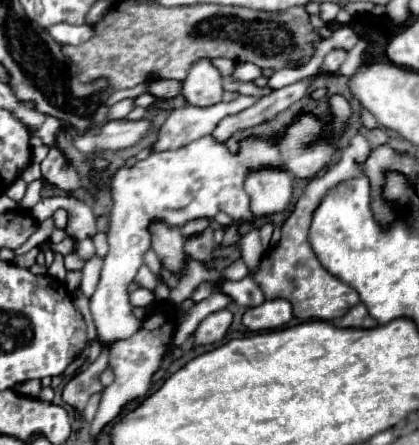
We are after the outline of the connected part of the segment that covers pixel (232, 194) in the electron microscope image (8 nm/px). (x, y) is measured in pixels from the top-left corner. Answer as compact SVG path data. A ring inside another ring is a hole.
M338 93L328 97L328 107L332 119L324 121L310 111L302 111L276 141L268 141L264 137L246 137L238 143L238 151L232 153L224 143L216 141L212 135L206 135L180 149L152 153L132 167L120 167L112 175L110 193L114 207L108 229L110 251L104 257L100 283L90 299L90 311L102 347L110 349L112 343L132 337L144 323L144 319L134 315L128 285L142 267L144 253L152 247L150 225L164 221L170 227L182 227L186 221L214 219L218 213L228 213L234 219L244 219L250 223L252 213L246 213L250 203L244 191L244 179L252 171L272 167L288 171L298 179L312 179L334 159L338 151L336 141L342 139L352 109L346 105L346 97Z

